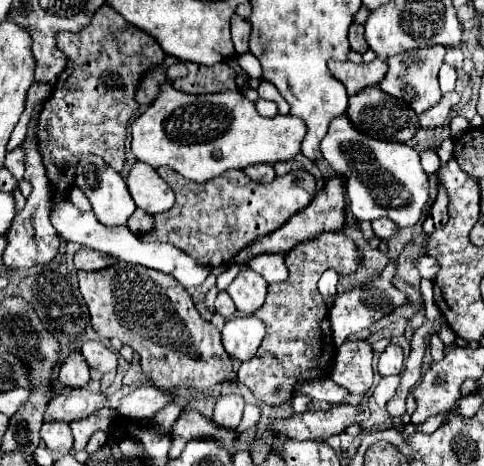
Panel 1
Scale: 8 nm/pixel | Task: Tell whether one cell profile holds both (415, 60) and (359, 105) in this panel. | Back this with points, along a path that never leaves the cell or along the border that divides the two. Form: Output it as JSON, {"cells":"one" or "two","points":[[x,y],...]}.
{"cells":"two","points":[[379,86],[388,95],[403,99],[403,102],[411,106],[418,116]]}

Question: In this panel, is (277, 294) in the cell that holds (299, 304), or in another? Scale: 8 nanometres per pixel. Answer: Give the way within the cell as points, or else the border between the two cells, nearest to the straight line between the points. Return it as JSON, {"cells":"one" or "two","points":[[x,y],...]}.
{"cells":"one","points":[[288,301]]}

